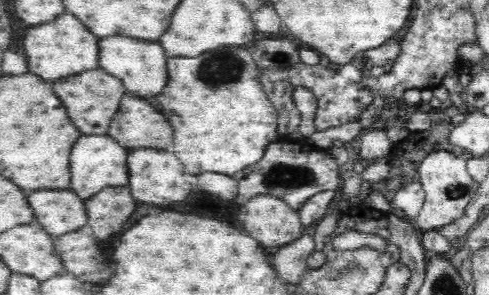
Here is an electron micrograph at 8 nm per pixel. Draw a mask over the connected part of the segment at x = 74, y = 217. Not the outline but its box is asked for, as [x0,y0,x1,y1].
[25,189,86,238]

